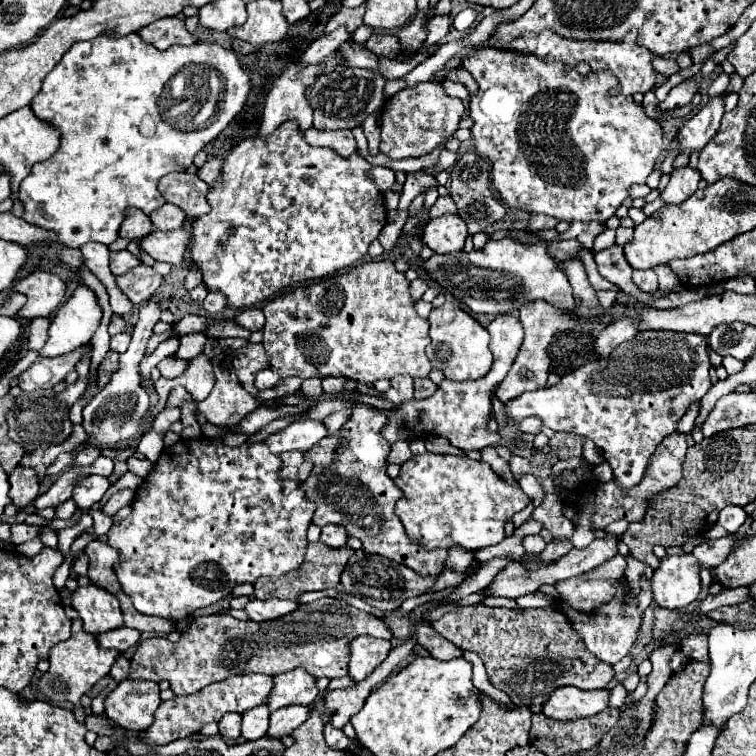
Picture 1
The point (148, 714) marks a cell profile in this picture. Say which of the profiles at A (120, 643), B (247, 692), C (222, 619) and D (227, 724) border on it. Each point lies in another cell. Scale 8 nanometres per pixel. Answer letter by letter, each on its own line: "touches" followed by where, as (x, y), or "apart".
A: apart
B: touches (154, 718)
C: touches (143, 679)
D: apart

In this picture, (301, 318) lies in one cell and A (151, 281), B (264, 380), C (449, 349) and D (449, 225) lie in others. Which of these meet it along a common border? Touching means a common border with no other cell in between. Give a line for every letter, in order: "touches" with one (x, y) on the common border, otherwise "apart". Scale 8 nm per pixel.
A: apart
B: touches (277, 371)
C: touches (429, 344)
D: apart

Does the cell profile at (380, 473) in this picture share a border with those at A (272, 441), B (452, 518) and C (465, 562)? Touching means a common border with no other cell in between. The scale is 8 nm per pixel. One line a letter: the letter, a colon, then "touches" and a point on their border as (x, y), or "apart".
A: touches (316, 443)
B: touches (404, 527)
C: touches (445, 558)

